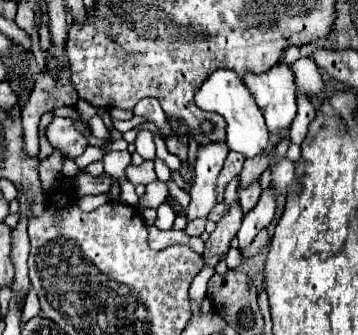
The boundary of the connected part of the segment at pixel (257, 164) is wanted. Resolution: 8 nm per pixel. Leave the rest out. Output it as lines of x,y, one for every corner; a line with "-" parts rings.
264,154
256,158
246,158
244,168
240,172
240,186
250,186
252,182
256,182
266,168
268,168
268,158

